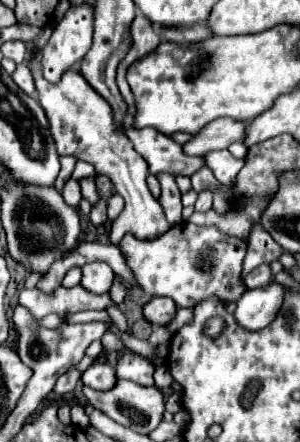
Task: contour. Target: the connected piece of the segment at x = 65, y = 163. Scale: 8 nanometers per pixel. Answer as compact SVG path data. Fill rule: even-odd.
M61 156L59 160L61 160L61 172L59 172L57 184L55 184L57 190L61 190L63 184L71 178L71 172L73 172L73 168L75 168L75 164L77 164L77 156Z

